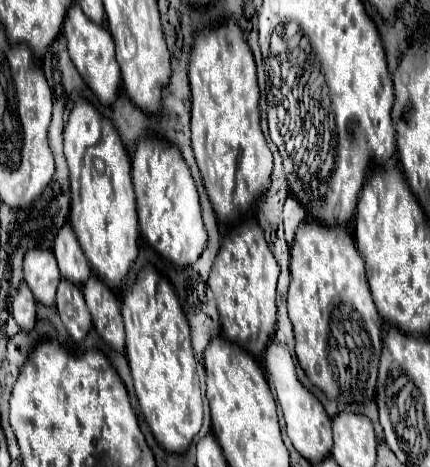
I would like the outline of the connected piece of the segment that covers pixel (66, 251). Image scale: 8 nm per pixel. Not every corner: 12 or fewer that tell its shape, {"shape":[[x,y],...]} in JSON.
{"shape":[[68,223],[52,251],[62,279],[86,283],[92,269]]}

